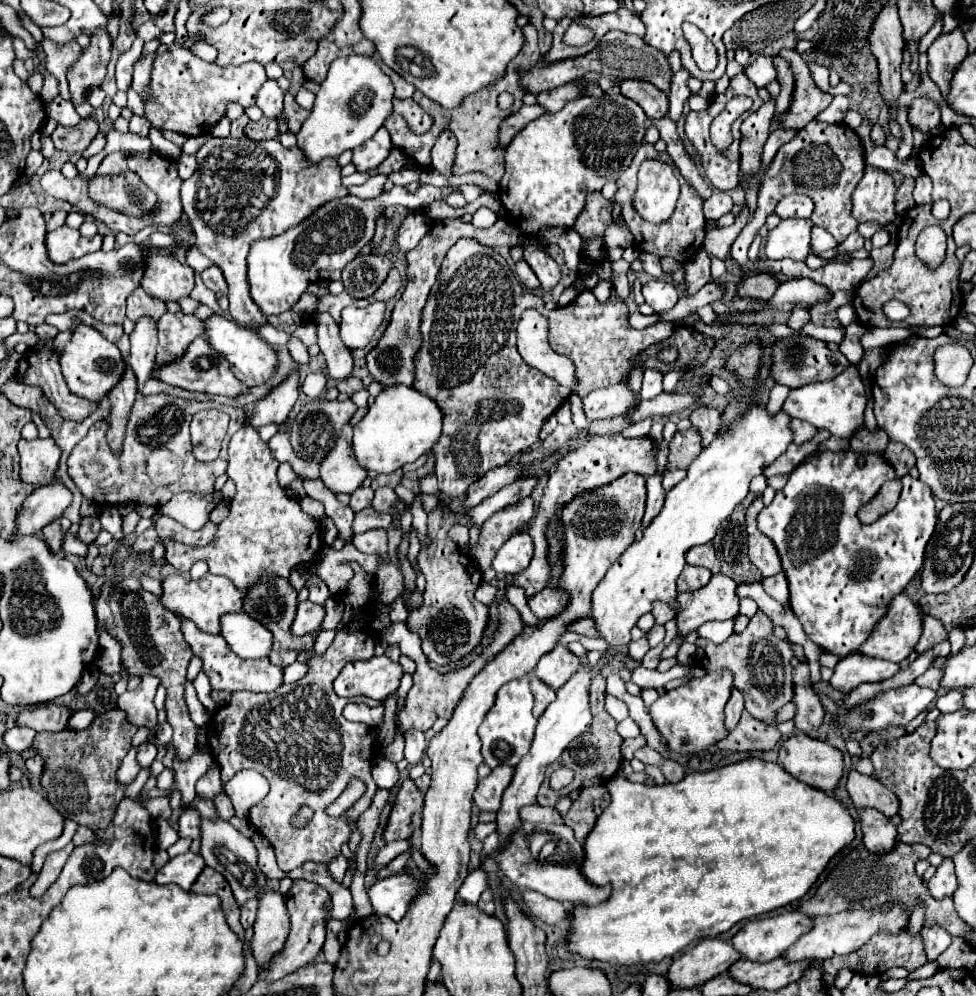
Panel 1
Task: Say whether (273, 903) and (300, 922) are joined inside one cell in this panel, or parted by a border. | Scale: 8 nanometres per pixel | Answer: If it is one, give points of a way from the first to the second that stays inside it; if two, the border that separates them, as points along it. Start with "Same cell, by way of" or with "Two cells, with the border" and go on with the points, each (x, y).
Two cells, with the border (258, 970), (265, 969), (270, 964), (270, 961), (278, 953), (282, 952), (287, 941), (290, 930), (290, 918), (286, 907), (286, 897)

